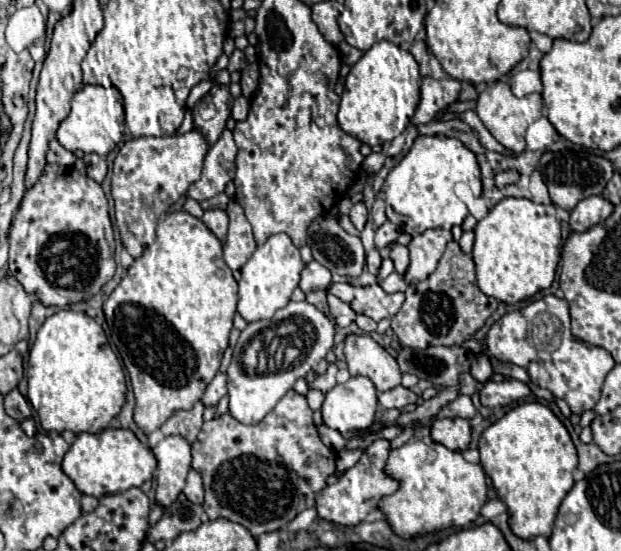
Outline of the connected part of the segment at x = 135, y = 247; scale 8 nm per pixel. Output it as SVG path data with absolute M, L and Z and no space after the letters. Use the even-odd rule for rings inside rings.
M191 130L183 136L135 138L121 146L113 162L111 194L115 200L115 224L121 242L133 258L141 256L143 248L155 242L157 220L185 196L189 184L199 180L207 150L205 136L199 130Z

